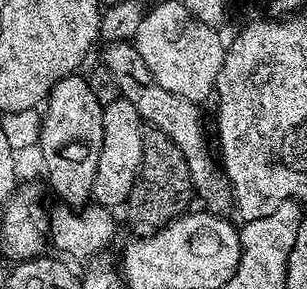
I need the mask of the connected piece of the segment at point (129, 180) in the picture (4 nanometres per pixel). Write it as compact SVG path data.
M115 99L104 104L102 117L102 153L98 153L98 173L94 173L92 199L95 206L115 209L127 204L136 184L136 178L142 167L144 156L144 133L146 124L141 119L138 109L125 99Z

